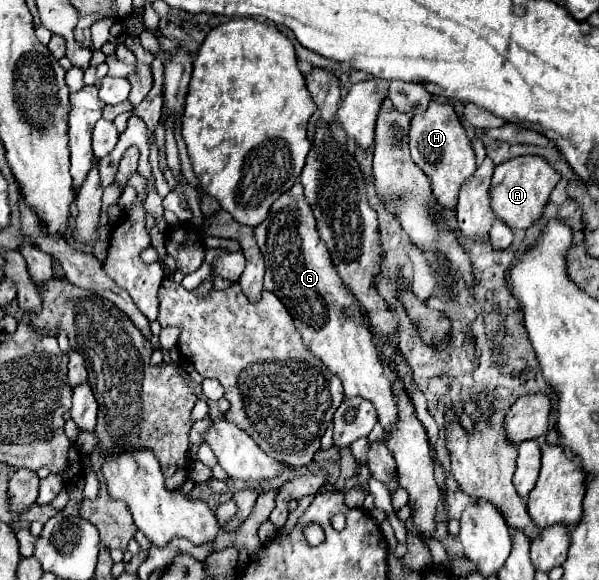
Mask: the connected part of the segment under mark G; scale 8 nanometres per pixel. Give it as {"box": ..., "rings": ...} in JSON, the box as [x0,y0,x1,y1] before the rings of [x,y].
{"box":[255,182,397,434],"rings":[[[295,182],[289,192],[275,200],[267,220],[255,228],[255,238],[267,266],[265,290],[273,292],[285,304],[303,336],[305,346],[321,358],[335,376],[339,376],[345,396],[361,396],[375,404],[379,424],[387,434],[387,428],[391,428],[397,418],[391,380],[385,374],[385,366],[373,344],[373,336],[365,324],[359,302],[339,278],[327,246],[317,234],[315,216],[303,196],[301,182]]]}

